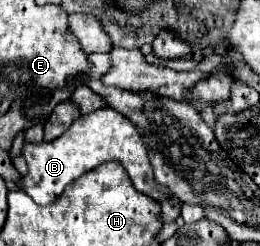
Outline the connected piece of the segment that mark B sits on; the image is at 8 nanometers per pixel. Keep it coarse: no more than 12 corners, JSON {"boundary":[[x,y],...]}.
{"boundary":[[112,108],[54,142],[24,144],[20,188],[36,204],[104,162],[174,222],[180,200],[154,182],[140,130]]}

